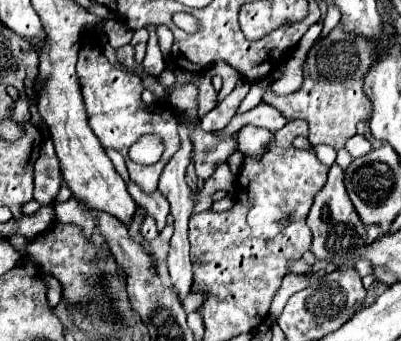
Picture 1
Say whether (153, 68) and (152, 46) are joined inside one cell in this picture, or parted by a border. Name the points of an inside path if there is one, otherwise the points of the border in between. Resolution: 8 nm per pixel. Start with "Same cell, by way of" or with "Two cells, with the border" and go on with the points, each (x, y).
Same cell, by way of (156, 59)

